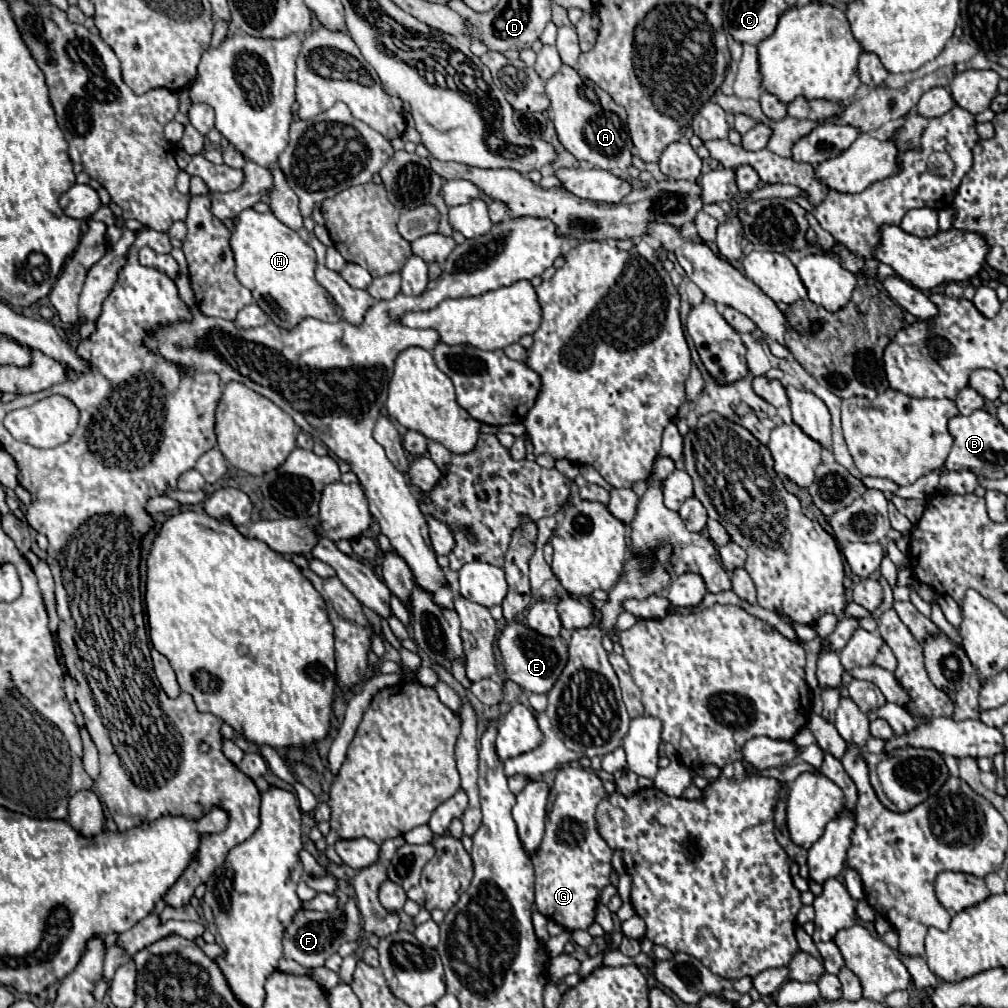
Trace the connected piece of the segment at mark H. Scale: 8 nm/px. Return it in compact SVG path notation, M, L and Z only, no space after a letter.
M253 208L243 210L243 214L237 218L239 222L231 234L231 248L237 262L237 280L253 292L257 306L275 326L293 330L305 318L317 318L323 322L339 322L343 318L339 306L315 280L315 250L303 242L295 230L287 228L271 212L259 214Z

